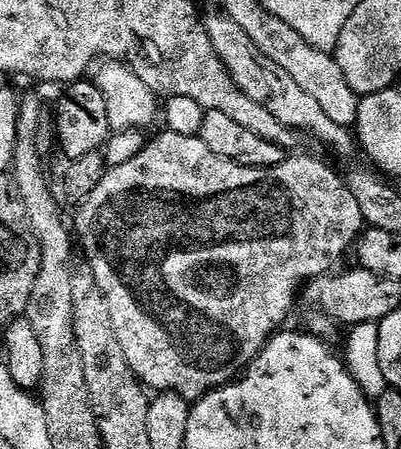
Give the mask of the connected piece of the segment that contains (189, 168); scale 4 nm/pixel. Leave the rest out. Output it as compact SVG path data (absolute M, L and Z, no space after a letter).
M163 130L161 134L151 138L146 148L132 157L132 161L124 161L124 165L116 165L106 171L91 195L77 208L78 216L74 223L72 219L72 227L81 254L82 251L85 254L85 262L89 263L92 273L96 273L96 285L100 285L102 295L108 301L112 329L120 341L120 349L124 349L128 365L132 365L138 378L151 392L174 392L187 401L197 401L219 387L234 383L247 370L266 343L283 330L285 323L282 322L294 307L294 294L297 291L299 294L300 288L311 279L327 274L333 268L330 266L345 253L346 247L355 246L364 230L364 222L359 202L349 191L347 180L342 175L338 176L328 164L310 155L295 154L275 167L245 167L220 157L220 153L212 153L212 149L208 149L208 145L204 145L197 135L184 137L184 133L168 130Z

